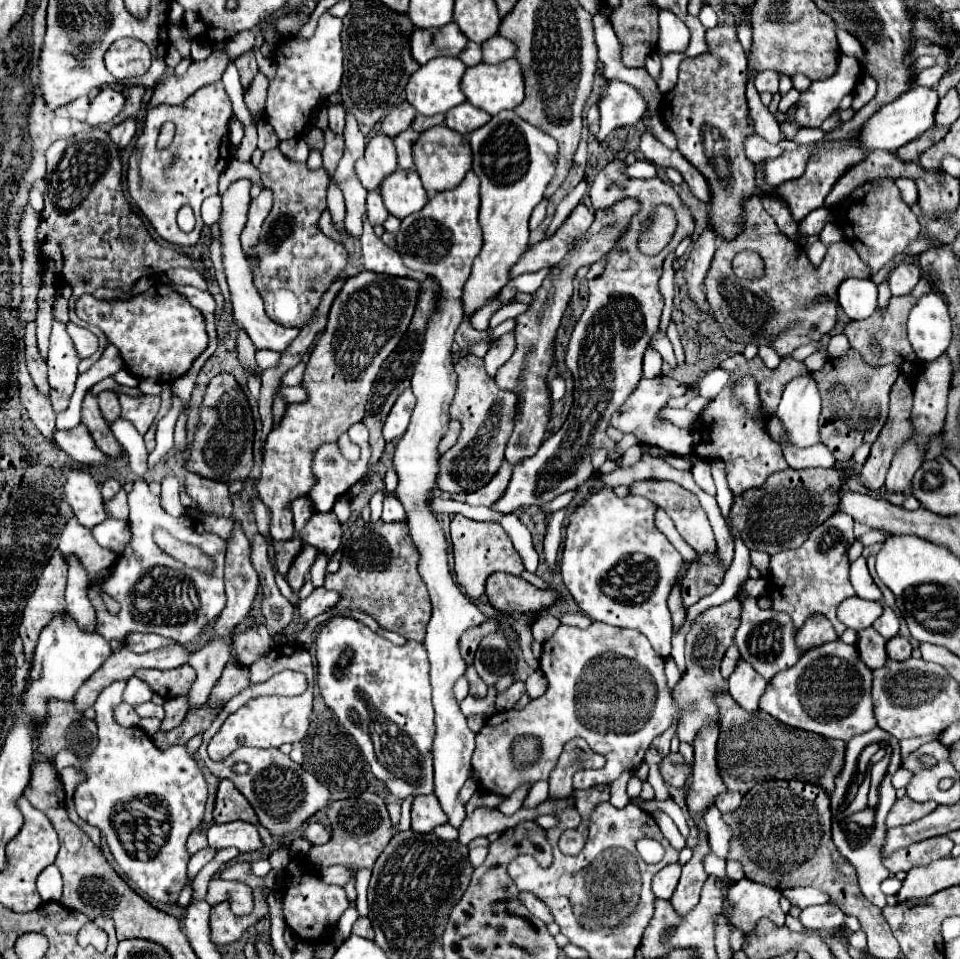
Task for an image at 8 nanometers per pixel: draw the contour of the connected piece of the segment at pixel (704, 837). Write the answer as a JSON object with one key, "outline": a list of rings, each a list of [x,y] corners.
{"outline":[[[698,829],[698,845],[694,847],[694,855],[692,859],[682,867],[682,877],[680,883],[670,899],[670,903],[674,905],[674,909],[680,915],[686,915],[686,911],[690,911],[698,899],[700,899],[700,891],[702,885],[706,881],[706,871],[704,871],[704,857],[710,853],[710,845],[708,845],[708,833],[704,829]]]}

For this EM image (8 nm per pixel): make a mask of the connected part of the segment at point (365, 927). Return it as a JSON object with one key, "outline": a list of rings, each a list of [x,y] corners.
{"outline":[[[360,917],[360,919],[354,923],[352,933],[354,933],[354,935],[360,935],[360,937],[366,937],[366,939],[374,939],[374,929],[370,927],[370,919],[368,919],[368,917]]]}

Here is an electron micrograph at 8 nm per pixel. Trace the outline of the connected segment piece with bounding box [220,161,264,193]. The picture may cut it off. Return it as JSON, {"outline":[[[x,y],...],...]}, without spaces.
{"outline":[[[232,161],[228,165],[228,169],[222,173],[222,179],[220,179],[220,193],[226,191],[226,187],[238,179],[250,179],[254,185],[258,185],[260,189],[264,189],[262,181],[260,181],[260,175],[258,175],[258,169],[252,165],[252,163],[242,163],[242,161]]]}

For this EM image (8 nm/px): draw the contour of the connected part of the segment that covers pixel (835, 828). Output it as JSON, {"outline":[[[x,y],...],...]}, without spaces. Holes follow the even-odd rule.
{"outline":[[[880,735],[880,739],[878,739],[880,743],[890,743],[892,759],[890,759],[888,771],[886,771],[886,775],[884,775],[884,779],[882,779],[882,783],[880,783],[880,789],[878,789],[878,793],[880,793],[880,801],[878,801],[878,807],[876,807],[874,825],[872,825],[872,827],[858,827],[856,823],[846,823],[846,821],[844,821],[844,827],[842,827],[844,809],[848,807],[848,789],[850,789],[850,781],[852,781],[852,777],[854,777],[854,773],[856,773],[854,757],[858,757],[858,755],[862,753],[862,749],[864,749],[866,745],[870,745],[870,743],[874,743],[874,741],[876,741],[876,739],[872,739],[872,737],[856,739],[856,745],[852,745],[852,751],[850,751],[850,763],[848,763],[848,765],[846,765],[846,755],[844,755],[844,767],[842,767],[840,775],[836,777],[836,791],[830,795],[830,797],[832,797],[832,841],[834,841],[834,845],[838,847],[838,851],[850,861],[850,865],[856,869],[856,877],[858,877],[858,885],[860,885],[862,895],[864,895],[872,905],[876,905],[878,909],[882,909],[882,907],[886,905],[886,895],[880,891],[880,883],[888,877],[888,871],[882,867],[882,861],[880,861],[880,857],[882,857],[882,849],[884,849],[884,837],[886,837],[886,825],[884,825],[884,821],[886,821],[886,815],[888,815],[890,807],[892,807],[894,801],[896,801],[896,791],[892,789],[890,779],[892,779],[892,775],[900,769],[898,749],[892,747],[894,737],[890,737],[890,735],[882,737],[882,735]],[[854,749],[856,749],[858,753],[854,753]]]}

